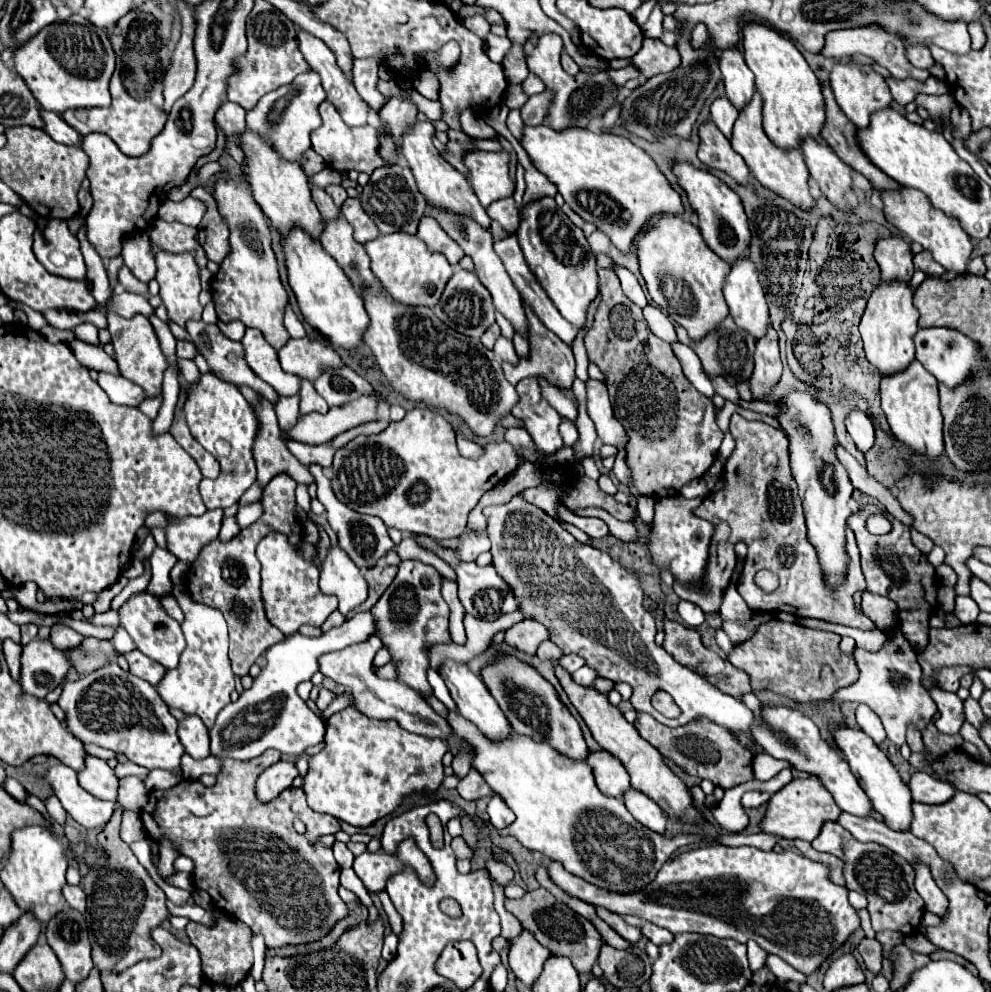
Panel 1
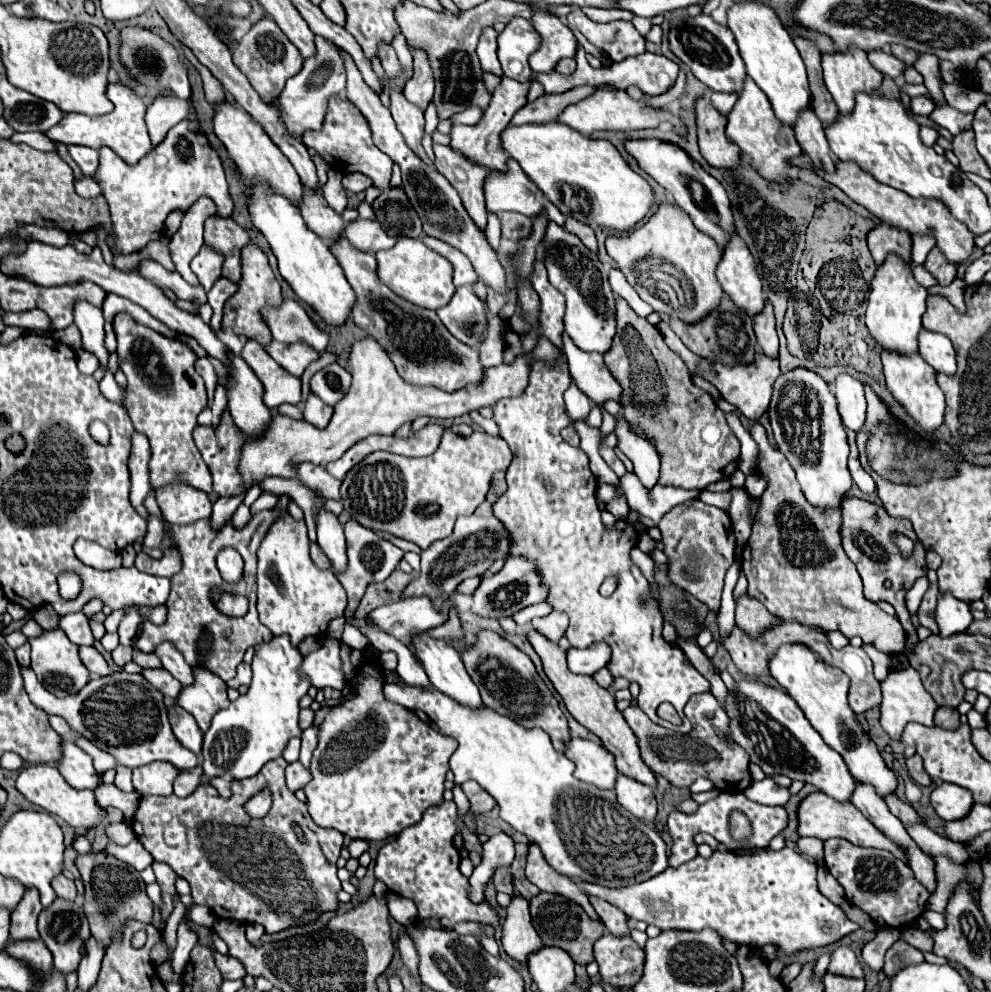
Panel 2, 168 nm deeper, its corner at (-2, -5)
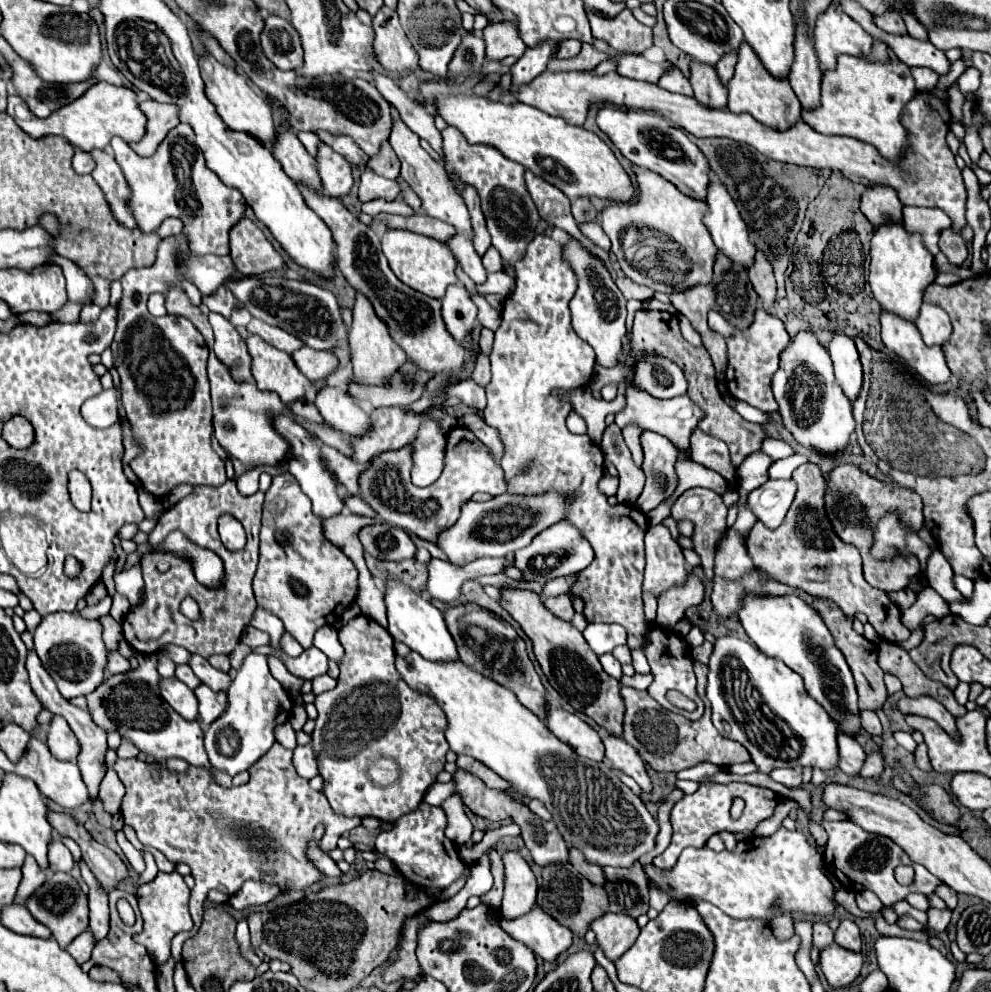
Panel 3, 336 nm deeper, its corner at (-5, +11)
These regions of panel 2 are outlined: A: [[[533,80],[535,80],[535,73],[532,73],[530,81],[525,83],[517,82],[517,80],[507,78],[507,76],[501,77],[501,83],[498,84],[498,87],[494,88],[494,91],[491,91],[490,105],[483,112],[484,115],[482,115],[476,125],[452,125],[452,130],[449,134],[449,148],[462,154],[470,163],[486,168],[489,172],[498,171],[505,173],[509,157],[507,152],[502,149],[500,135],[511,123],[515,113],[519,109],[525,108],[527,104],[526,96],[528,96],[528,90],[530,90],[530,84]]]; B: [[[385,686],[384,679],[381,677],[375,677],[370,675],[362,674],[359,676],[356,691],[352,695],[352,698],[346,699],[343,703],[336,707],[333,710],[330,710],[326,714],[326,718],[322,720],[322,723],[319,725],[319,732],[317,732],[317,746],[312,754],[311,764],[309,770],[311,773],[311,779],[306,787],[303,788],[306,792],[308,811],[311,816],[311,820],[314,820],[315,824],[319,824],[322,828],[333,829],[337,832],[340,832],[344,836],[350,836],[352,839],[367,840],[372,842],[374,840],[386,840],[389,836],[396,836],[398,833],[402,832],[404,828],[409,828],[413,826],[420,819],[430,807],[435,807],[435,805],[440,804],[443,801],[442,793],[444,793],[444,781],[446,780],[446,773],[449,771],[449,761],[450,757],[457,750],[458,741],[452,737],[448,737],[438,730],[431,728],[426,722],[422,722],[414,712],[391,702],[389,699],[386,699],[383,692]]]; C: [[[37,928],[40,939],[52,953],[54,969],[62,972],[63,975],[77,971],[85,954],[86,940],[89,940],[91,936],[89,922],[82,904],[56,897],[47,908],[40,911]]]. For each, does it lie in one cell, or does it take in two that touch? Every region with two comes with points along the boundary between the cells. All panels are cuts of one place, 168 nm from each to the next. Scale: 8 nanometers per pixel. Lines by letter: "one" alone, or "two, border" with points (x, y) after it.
A: one
B: one
C: one

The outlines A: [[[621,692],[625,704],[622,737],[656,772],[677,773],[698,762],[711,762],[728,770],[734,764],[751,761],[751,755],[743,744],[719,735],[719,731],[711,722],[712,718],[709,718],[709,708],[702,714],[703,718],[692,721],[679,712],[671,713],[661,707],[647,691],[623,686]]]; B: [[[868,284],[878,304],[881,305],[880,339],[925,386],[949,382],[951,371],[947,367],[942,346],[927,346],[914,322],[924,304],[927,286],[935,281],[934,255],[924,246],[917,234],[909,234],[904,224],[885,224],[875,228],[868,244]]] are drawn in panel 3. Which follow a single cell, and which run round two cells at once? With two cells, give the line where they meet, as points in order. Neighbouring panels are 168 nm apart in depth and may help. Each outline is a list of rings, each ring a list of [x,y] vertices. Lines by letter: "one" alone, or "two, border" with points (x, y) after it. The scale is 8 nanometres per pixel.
A: one
B: two, border (882, 311), (889, 311), (913, 323)

